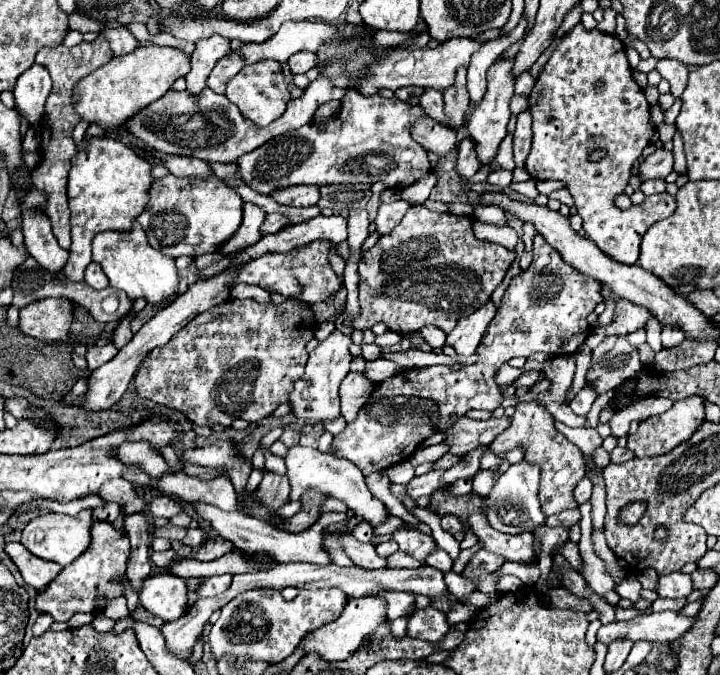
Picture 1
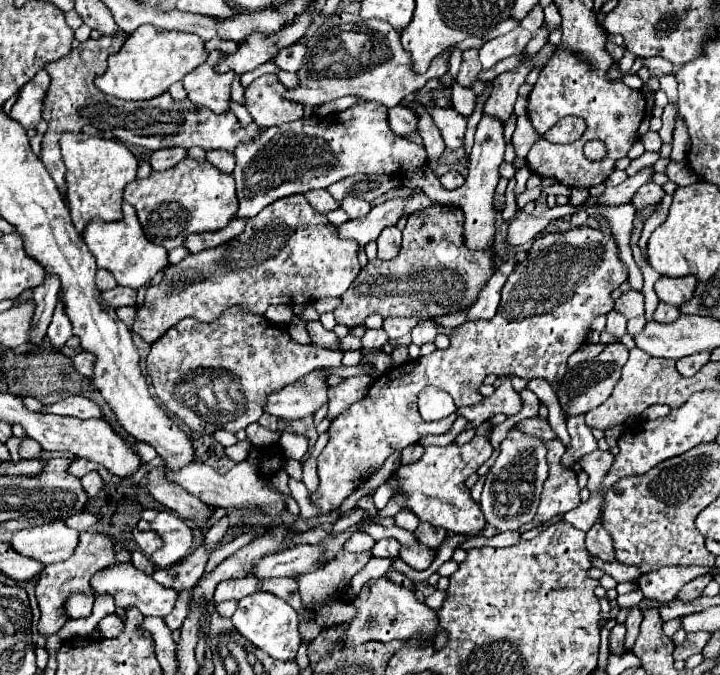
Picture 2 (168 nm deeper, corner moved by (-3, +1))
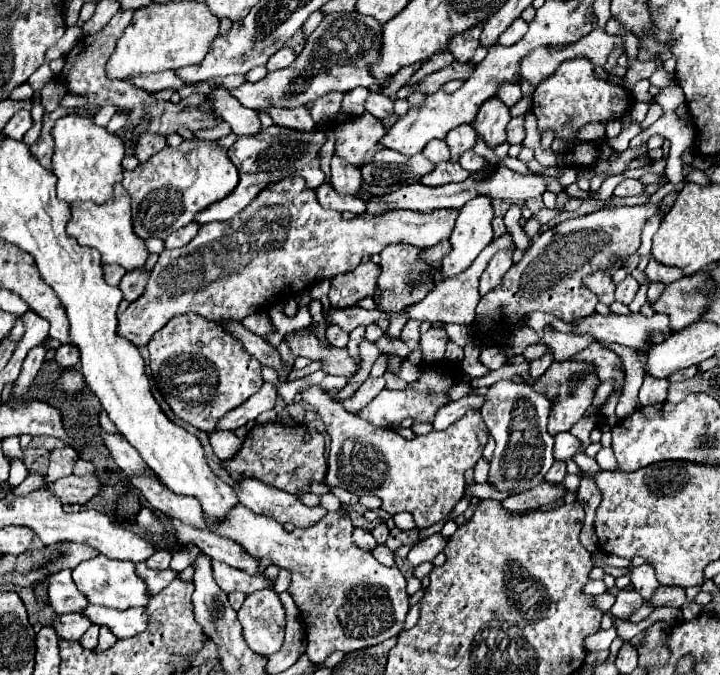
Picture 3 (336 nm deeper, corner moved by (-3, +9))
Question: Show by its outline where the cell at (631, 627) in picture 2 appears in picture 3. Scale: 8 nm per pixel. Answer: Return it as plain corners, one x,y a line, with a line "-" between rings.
621,589
615,593
615,605
611,607
613,617
617,619
627,619
637,607
641,607
645,601
639,593
629,591
629,589

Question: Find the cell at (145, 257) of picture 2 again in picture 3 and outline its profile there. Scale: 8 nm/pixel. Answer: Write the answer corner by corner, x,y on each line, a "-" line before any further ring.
117,183
113,187
113,197
103,205
83,203
83,201
71,203
69,205
71,207
71,219
69,219
67,229
69,229
69,235
77,239
79,245
87,245
87,247
97,249
103,257
103,263
115,263
115,265
125,267
127,271
133,271
133,269
139,269
145,265
149,253
147,253
145,241
133,233
131,205
129,203
131,203
129,193
125,193
121,183

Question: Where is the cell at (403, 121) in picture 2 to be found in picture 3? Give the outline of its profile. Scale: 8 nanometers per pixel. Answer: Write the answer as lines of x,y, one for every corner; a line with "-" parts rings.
371,93
365,101
365,111
371,113
377,119
385,119
393,113
393,101
387,95
379,95
379,93

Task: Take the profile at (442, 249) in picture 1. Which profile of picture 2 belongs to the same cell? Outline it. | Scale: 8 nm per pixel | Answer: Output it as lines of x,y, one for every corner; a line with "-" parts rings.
433,205
425,213
409,217
403,229
401,253
393,261
369,261
357,281
341,297
343,303
335,309
335,321
349,329
359,327
373,313
387,317
417,317
435,319
441,315
465,311
477,301
485,281
493,277
493,245
489,249
469,249
461,237
465,215
461,209

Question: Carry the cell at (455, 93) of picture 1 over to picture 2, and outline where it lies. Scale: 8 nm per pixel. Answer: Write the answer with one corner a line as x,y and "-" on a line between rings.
477,49
463,51
463,63
461,63
461,71
457,75
457,83
461,87
473,87
479,71
481,71
481,65
479,65
479,59
477,59

